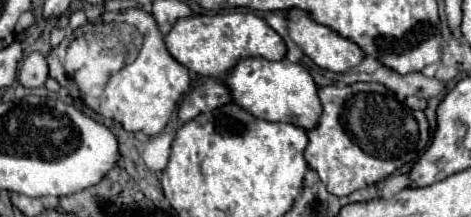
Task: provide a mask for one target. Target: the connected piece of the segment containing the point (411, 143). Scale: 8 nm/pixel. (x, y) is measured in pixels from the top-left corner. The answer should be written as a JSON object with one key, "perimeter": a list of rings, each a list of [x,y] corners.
{"perimeter":[[[356,82],[350,86],[322,86],[318,88],[318,96],[322,102],[322,114],[314,128],[308,130],[308,146],[304,150],[304,158],[308,166],[318,172],[320,180],[326,184],[326,190],[334,196],[348,196],[358,188],[366,188],[390,176],[396,168],[416,162],[420,158],[420,150],[424,152],[428,144],[428,122],[424,112],[414,112],[408,106],[400,104],[386,86],[372,82]]]}

